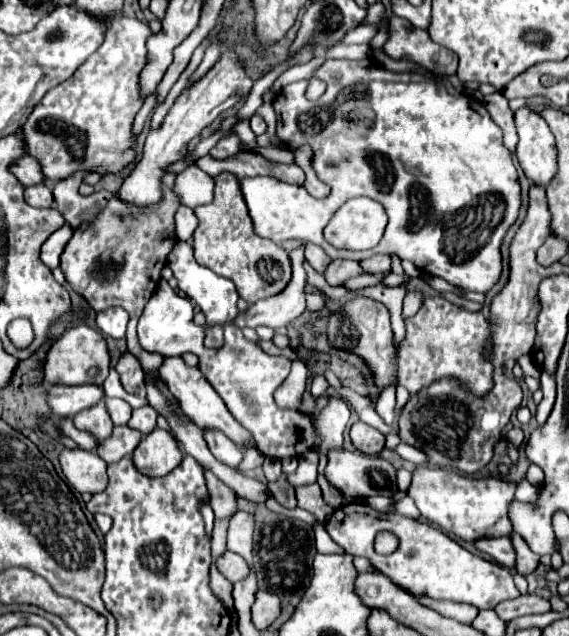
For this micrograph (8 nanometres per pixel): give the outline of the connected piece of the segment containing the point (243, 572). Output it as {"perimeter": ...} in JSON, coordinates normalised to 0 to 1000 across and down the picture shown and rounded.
{"perimeter":[[[404,865],[383,881],[383,896],[408,915],[429,912],[439,903],[439,890],[432,887],[432,881],[422,871],[404,868]]]}

